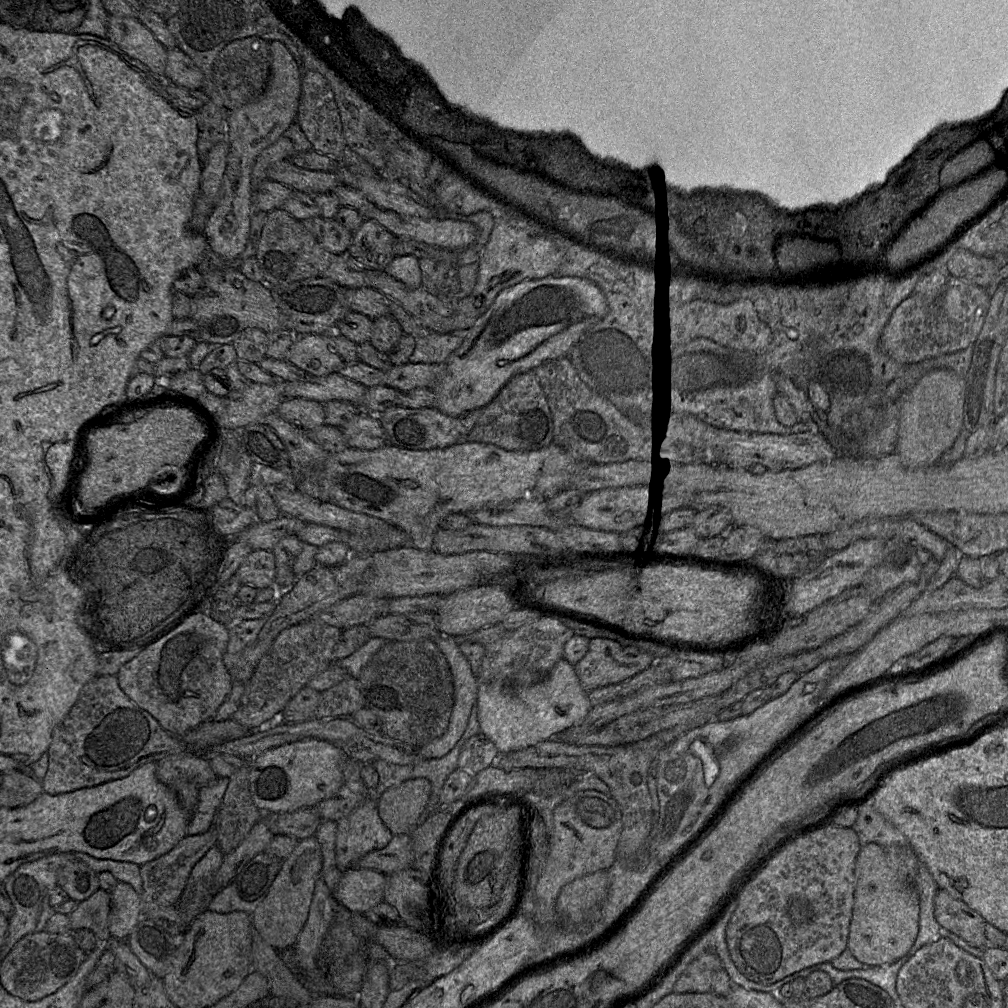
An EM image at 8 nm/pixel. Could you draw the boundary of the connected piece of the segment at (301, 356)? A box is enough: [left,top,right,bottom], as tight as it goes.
[285,335,344,376]

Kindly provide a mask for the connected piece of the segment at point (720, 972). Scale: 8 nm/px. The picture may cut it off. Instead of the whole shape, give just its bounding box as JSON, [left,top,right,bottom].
[672,953,735,997]

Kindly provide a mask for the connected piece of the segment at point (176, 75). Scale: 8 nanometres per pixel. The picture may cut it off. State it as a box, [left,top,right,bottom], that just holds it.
[165,47,204,90]

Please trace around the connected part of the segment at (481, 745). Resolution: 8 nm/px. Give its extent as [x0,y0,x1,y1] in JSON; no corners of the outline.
[458,733,497,774]

